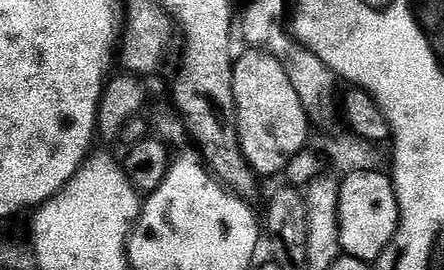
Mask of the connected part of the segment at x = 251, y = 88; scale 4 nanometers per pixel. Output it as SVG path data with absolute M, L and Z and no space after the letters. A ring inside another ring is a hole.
M250 47L233 62L233 93L237 107L237 129L239 142L247 162L258 177L280 177L288 163L310 143L311 121L305 113L287 70L271 54Z

